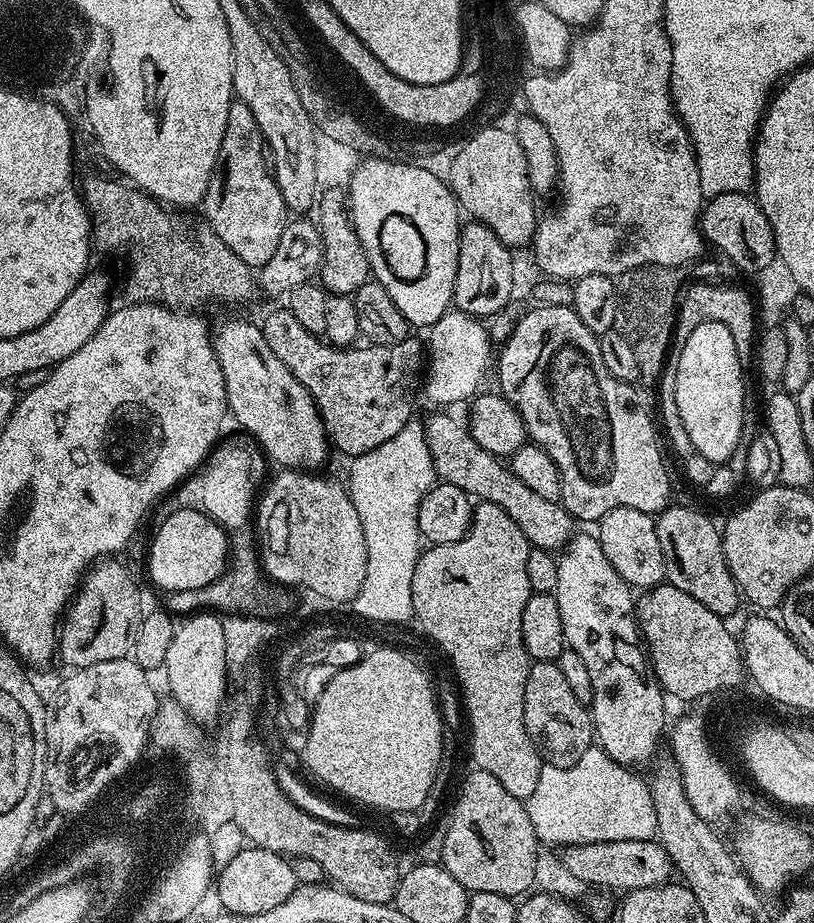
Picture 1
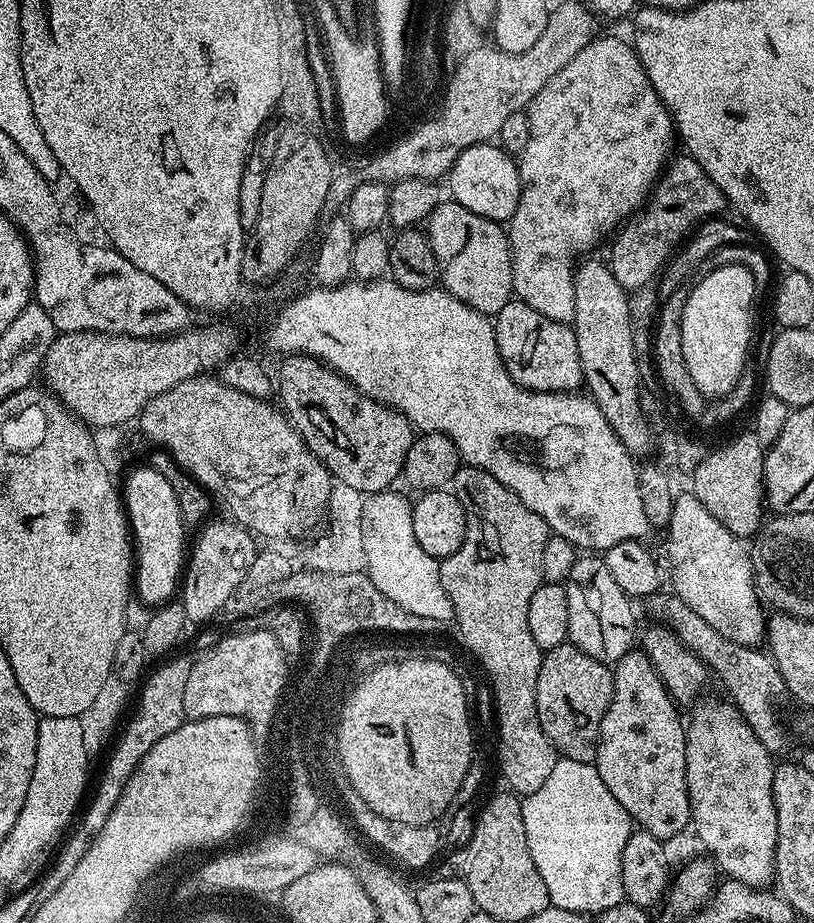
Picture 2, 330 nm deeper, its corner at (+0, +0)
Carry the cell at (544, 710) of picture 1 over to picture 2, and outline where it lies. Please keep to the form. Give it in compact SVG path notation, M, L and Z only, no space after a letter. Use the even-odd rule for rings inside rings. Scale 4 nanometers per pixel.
M565 642L544 652L536 687L538 722L563 759L587 764L595 761L602 718L612 701L613 690L612 668L590 658L578 646Z

